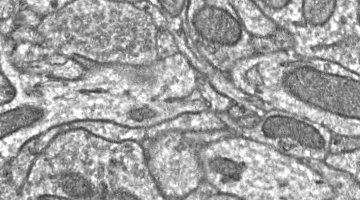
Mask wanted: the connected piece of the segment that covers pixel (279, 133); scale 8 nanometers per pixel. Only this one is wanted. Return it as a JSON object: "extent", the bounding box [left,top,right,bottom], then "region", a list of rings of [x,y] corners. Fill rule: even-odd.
{"extent":[215,109,334,161],"region":[[[271,109],[268,112],[261,113],[259,123],[254,127],[244,127],[239,124],[238,120],[233,119],[228,112],[215,113],[217,117],[226,125],[226,129],[231,130],[236,135],[247,139],[267,144],[279,152],[295,157],[302,161],[320,160],[324,161],[330,153],[330,142],[334,134],[327,127],[310,121],[301,116]]]}

